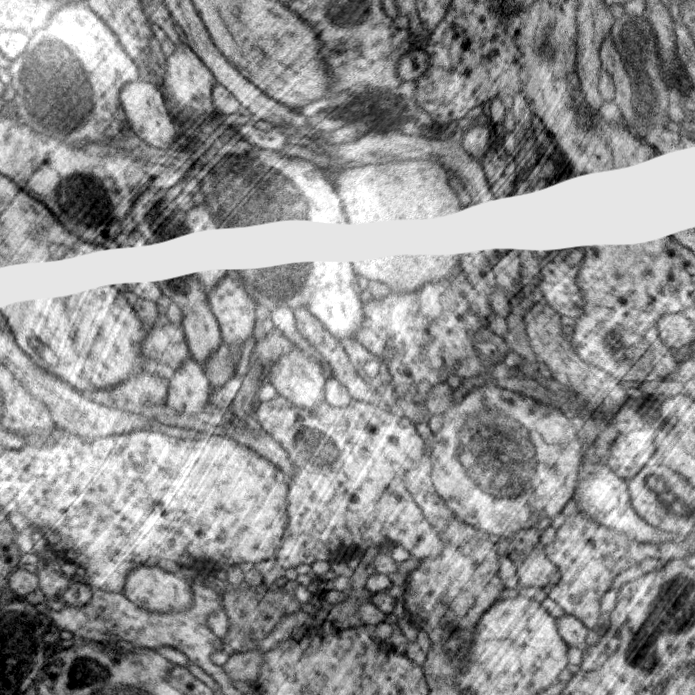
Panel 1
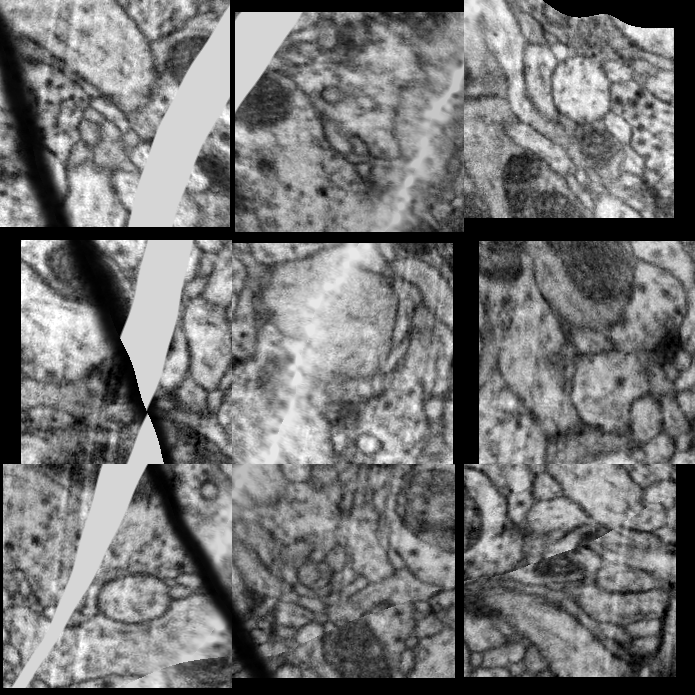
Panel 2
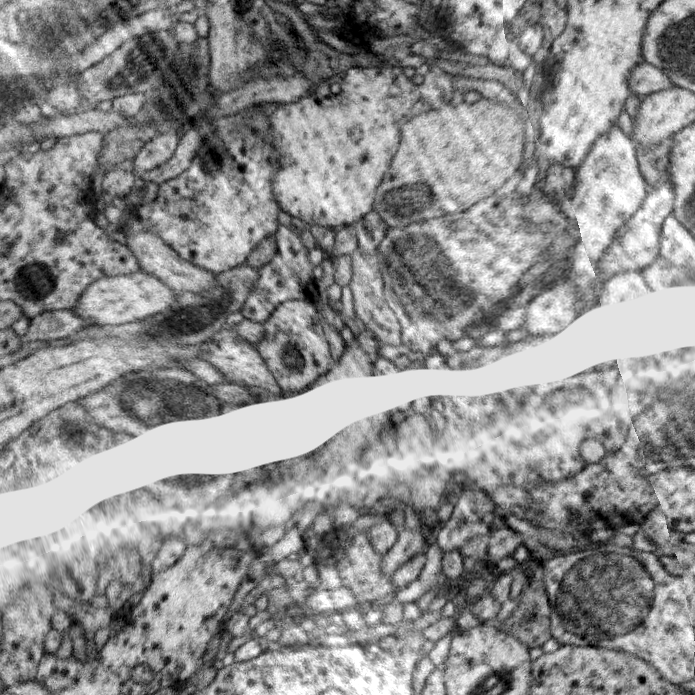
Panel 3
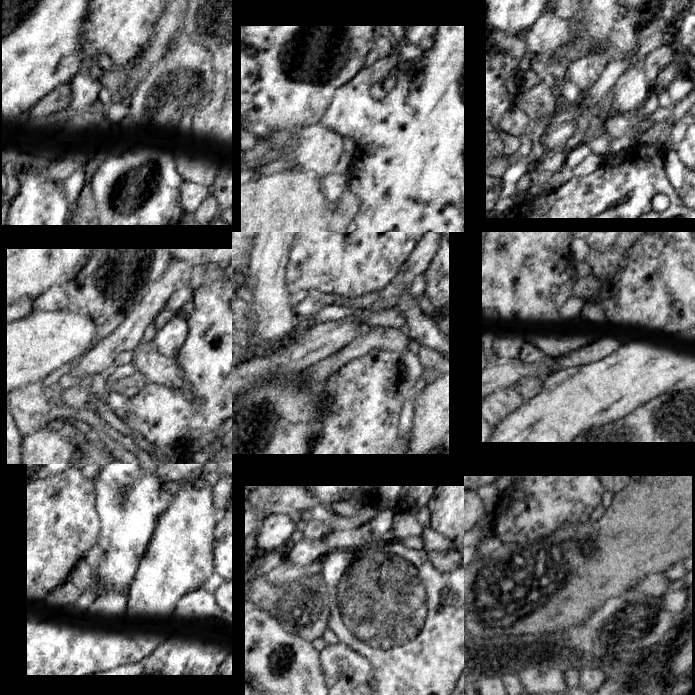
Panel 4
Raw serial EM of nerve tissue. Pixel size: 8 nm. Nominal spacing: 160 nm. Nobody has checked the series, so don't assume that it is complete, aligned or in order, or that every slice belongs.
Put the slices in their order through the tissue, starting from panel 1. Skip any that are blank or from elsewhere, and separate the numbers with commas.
1, 2, 3, 4

